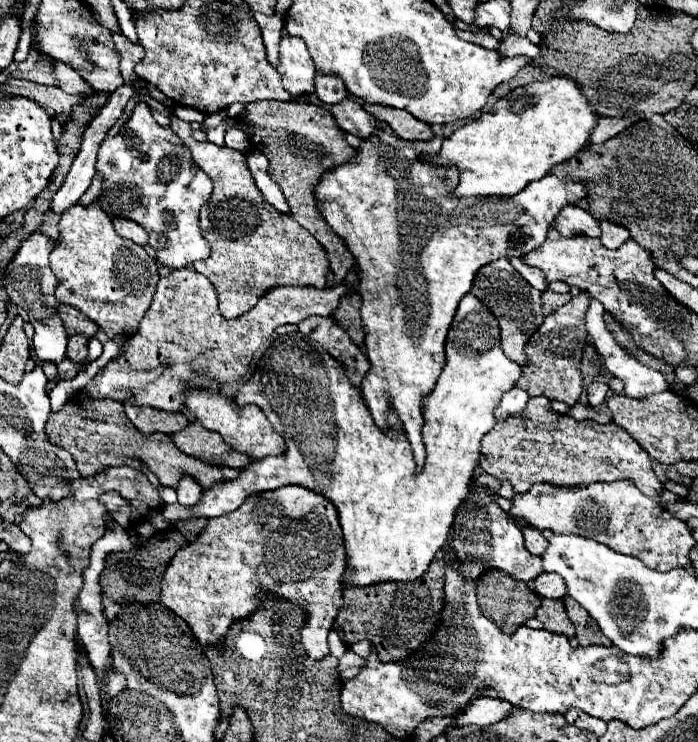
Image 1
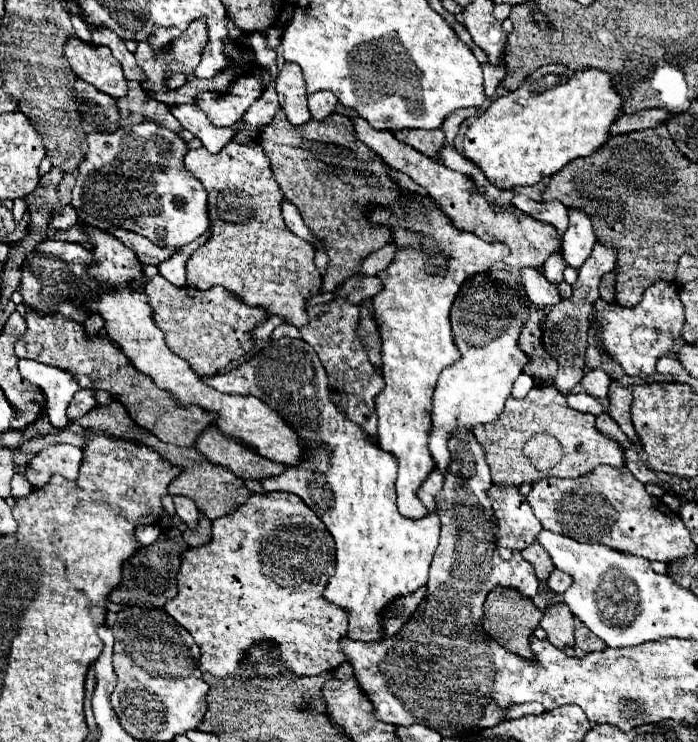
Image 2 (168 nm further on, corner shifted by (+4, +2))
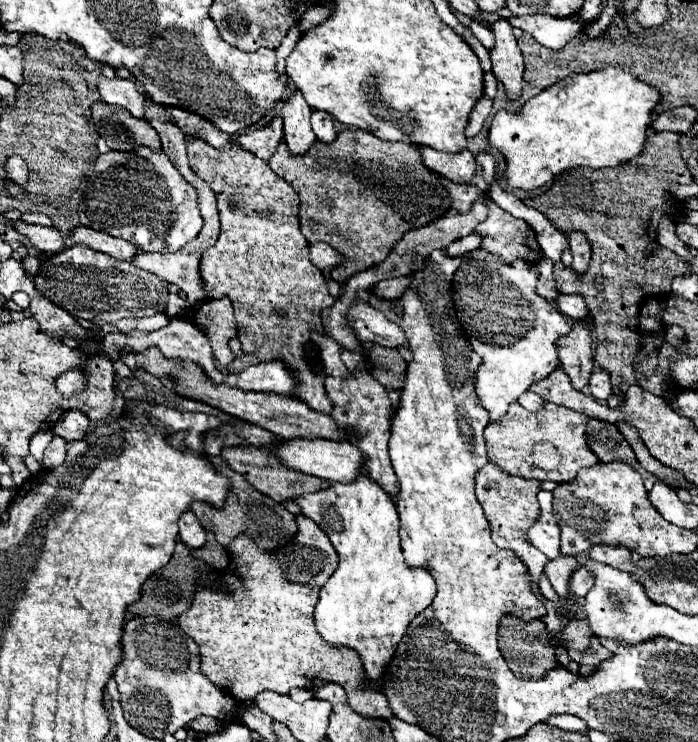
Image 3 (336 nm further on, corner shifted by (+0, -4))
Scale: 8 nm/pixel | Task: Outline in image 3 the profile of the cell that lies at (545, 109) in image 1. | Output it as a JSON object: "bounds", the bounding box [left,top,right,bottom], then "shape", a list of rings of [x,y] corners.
{"bounds":[490,68,660,190],"shape":[[[604,68],[588,74],[572,74],[558,84],[548,86],[542,94],[528,100],[520,110],[506,112],[500,110],[490,126],[490,148],[498,148],[506,158],[506,180],[512,188],[534,190],[540,188],[556,174],[576,166],[588,168],[606,168],[618,166],[644,150],[646,132],[652,126],[654,108],[660,104],[660,92],[636,78],[634,74],[622,68]]]}

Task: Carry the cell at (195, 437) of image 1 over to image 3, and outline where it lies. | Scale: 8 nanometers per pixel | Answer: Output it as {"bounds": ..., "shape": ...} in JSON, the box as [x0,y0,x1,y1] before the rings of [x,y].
{"bounds":[222,448,330,502],"shape":[[[224,448],[222,452],[222,458],[224,462],[234,470],[234,472],[240,472],[244,478],[248,478],[250,484],[254,484],[254,488],[258,488],[262,494],[270,496],[272,500],[276,502],[290,502],[290,500],[296,500],[298,496],[302,494],[310,494],[310,492],[320,492],[320,490],[326,490],[330,488],[328,480],[322,480],[322,478],[316,478],[316,476],[310,476],[310,474],[302,474],[286,464],[282,464],[278,460],[278,456],[268,450],[268,448]]]}

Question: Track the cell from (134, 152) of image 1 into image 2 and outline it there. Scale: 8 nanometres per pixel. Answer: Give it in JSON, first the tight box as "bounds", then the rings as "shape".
{"bounds":[72,118,210,248],"shape":[[[144,118],[142,122],[118,128],[112,134],[90,132],[86,142],[88,152],[78,166],[78,180],[72,190],[72,206],[78,210],[82,222],[90,222],[90,226],[106,232],[126,228],[146,236],[156,246],[168,248],[182,248],[198,240],[208,230],[210,220],[206,212],[206,190],[188,170],[180,168],[184,166],[188,144],[178,134],[158,126],[152,118]]]}

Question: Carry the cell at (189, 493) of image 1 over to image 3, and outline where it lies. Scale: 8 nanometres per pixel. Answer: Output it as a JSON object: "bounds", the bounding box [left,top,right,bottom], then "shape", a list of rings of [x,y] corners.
{"bounds":[180,512,206,548],"shape":[[[184,512],[180,516],[180,540],[188,548],[202,548],[206,544],[206,532],[194,512]]]}

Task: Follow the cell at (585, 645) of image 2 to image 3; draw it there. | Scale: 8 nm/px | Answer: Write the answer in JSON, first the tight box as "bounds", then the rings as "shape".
{"bounds":[580,638,614,676],"shape":[[[592,638],[592,646],[590,646],[590,650],[584,654],[584,664],[580,666],[580,676],[590,676],[604,660],[608,660],[608,658],[612,658],[614,654],[608,650],[608,648],[604,648],[596,638]]]}

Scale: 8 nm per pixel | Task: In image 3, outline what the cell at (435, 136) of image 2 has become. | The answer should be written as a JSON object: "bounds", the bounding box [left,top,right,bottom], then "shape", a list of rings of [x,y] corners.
{"bounds":[420,148,478,184],"shape":[[[420,148],[420,150],[426,168],[430,168],[432,172],[438,172],[444,178],[458,184],[472,184],[472,178],[478,172],[472,152],[464,150],[456,154],[446,154],[446,152],[436,152],[434,148]]]}

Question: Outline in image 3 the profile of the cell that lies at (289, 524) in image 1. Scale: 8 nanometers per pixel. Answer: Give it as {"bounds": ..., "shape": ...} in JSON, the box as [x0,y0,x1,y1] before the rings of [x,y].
{"bounds":[178,516,392,720],"shape":[[[298,516],[298,528],[300,528],[300,532],[296,534],[296,540],[292,540],[292,544],[288,544],[288,548],[282,548],[282,552],[260,552],[260,548],[252,542],[252,540],[248,540],[248,536],[238,536],[234,542],[232,542],[232,548],[230,548],[230,566],[224,570],[224,572],[220,572],[220,578],[230,586],[230,592],[228,594],[224,594],[224,592],[216,592],[214,588],[210,588],[208,584],[200,584],[200,588],[196,590],[196,596],[194,596],[194,602],[192,602],[192,606],[188,608],[188,612],[186,614],[182,614],[180,618],[178,618],[178,624],[180,624],[180,628],[198,644],[198,648],[200,648],[200,658],[202,658],[202,674],[212,682],[212,684],[216,684],[220,690],[228,690],[236,700],[254,700],[254,696],[258,694],[258,692],[262,692],[262,690],[272,690],[272,692],[276,692],[276,694],[288,694],[288,690],[290,688],[306,688],[306,690],[316,690],[316,688],[320,688],[320,686],[324,686],[324,684],[328,684],[328,682],[336,682],[336,684],[340,684],[344,690],[346,690],[346,694],[348,694],[348,704],[350,704],[350,708],[354,708],[358,714],[362,714],[362,716],[368,716],[368,718],[380,718],[380,720],[388,720],[390,716],[392,716],[392,712],[390,712],[390,706],[388,706],[388,700],[386,700],[386,696],[382,694],[382,692],[378,692],[378,690],[370,690],[370,688],[364,688],[364,676],[362,676],[362,672],[360,672],[360,658],[356,656],[356,652],[344,652],[344,648],[332,648],[328,642],[324,642],[322,640],[322,636],[318,636],[318,632],[316,632],[316,626],[314,626],[314,606],[316,606],[316,602],[318,602],[318,592],[320,592],[320,588],[328,582],[328,576],[332,576],[332,572],[336,570],[336,564],[338,564],[338,556],[336,556],[336,550],[332,548],[332,544],[330,544],[330,540],[328,540],[328,536],[310,520],[310,518],[306,518],[306,516]]]}

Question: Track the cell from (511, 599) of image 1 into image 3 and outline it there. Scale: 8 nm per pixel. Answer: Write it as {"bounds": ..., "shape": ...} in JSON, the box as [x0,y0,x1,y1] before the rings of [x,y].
{"bounds":[498,616,558,680],"shape":[[[506,616],[498,628],[498,644],[500,644],[500,652],[502,652],[508,668],[514,672],[516,678],[540,680],[540,678],[544,678],[544,674],[548,670],[558,666],[558,658],[552,648],[552,640],[548,638],[548,632],[540,620],[522,622],[516,616]]]}

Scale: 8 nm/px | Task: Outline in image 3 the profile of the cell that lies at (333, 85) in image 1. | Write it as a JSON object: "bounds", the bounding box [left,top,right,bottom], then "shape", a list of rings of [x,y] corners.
{"bounds":[312,110,338,144],"shape":[[[318,110],[312,112],[312,130],[314,130],[316,138],[318,138],[320,142],[324,142],[324,144],[334,142],[336,136],[338,136],[338,132],[336,132],[336,128],[334,128],[334,122],[332,122],[332,118],[328,116],[328,112],[318,112]]]}

